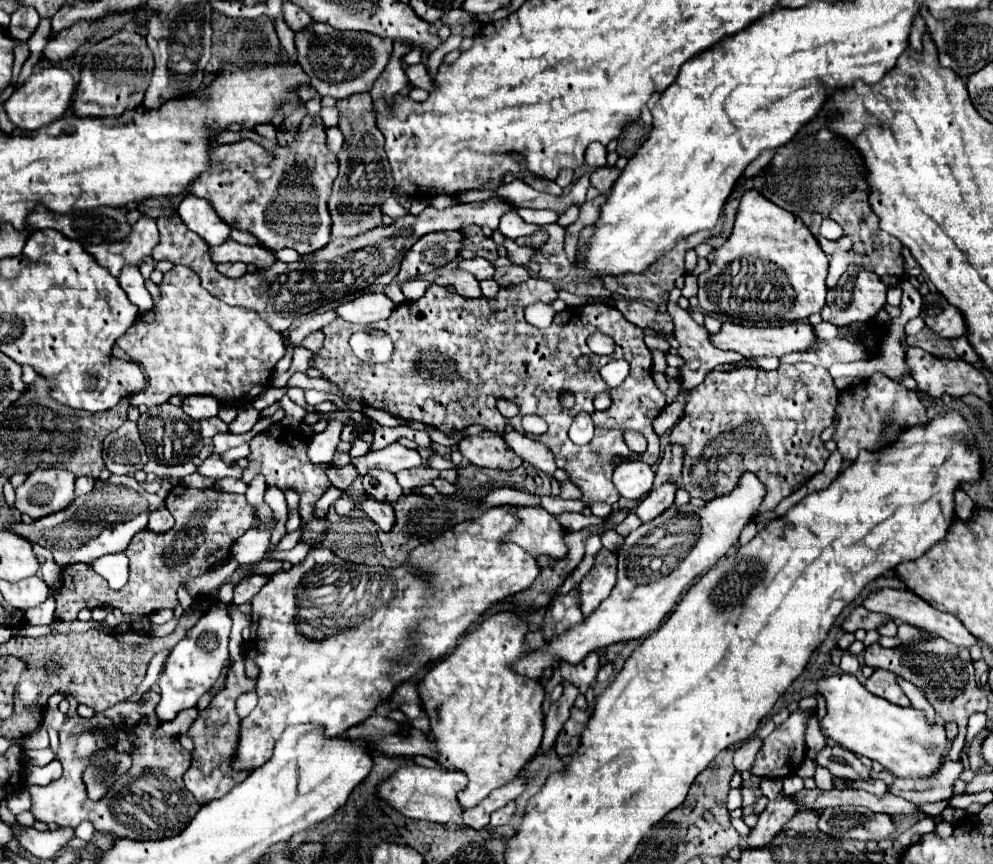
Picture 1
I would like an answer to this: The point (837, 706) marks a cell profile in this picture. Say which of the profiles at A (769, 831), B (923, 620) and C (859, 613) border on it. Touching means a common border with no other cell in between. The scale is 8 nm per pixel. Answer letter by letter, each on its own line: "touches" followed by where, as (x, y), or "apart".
A: apart
B: apart
C: apart

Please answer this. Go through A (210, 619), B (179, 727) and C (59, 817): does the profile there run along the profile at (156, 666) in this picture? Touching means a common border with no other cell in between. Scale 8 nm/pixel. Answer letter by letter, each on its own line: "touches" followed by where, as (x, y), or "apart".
A: touches (164, 663)
B: apart
C: touches (137, 701)

